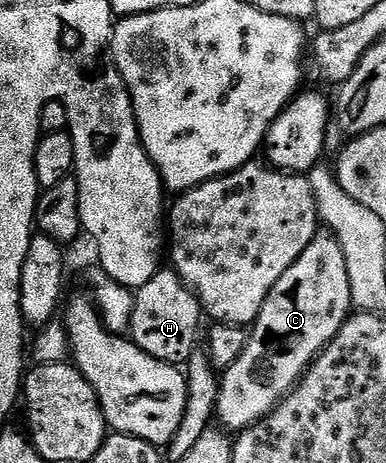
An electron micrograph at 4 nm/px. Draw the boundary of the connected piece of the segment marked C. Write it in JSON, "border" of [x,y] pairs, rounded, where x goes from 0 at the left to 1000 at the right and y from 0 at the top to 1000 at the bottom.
{"border":[[[847,499],[821,501],[819,514],[803,525],[803,533],[793,533],[793,542],[782,542],[782,551],[772,551],[762,577],[751,577],[751,585],[741,585],[741,594],[731,594],[731,603],[720,603],[720,611],[710,611],[699,637],[689,637],[689,654],[679,654],[679,672],[668,680],[663,695],[650,704],[637,758],[627,758],[627,767],[601,790],[578,799],[575,812],[570,814],[570,851],[565,853],[565,870],[560,873],[560,901],[565,903],[567,916],[578,920],[583,929],[619,931],[640,927],[642,920],[655,918],[661,909],[674,909],[679,903],[694,898],[694,894],[756,847],[756,838],[780,823],[788,814],[788,806],[808,790],[821,767],[881,721],[881,711],[891,704],[891,695],[902,691],[912,674],[907,594],[896,594],[896,551],[886,551],[886,533],[876,525],[876,516],[863,512],[858,503]]]}

